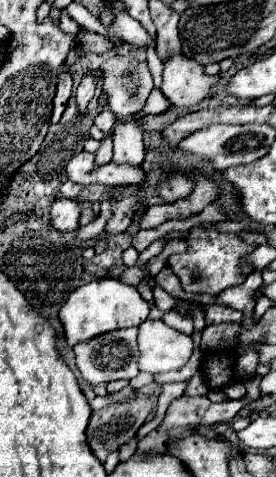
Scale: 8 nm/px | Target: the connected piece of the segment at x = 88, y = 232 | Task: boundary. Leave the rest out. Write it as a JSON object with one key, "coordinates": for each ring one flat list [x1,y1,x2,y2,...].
{"coordinates":[[104,202,104,210,102,210,102,212,100,212,100,216,96,218,96,222,90,222,88,226,84,226,84,228,78,228,78,230,76,230,78,240,82,240,82,242,96,240,96,238,104,232,104,224,106,224,106,220,110,218,108,208,110,208,110,202]]}

